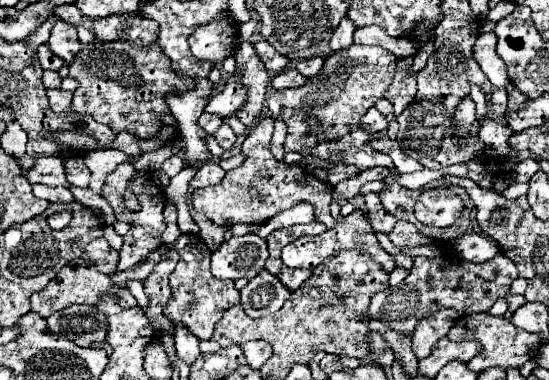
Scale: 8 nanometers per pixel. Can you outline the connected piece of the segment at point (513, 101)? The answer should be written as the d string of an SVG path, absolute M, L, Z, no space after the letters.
M509 83L509 85L507 85L507 93L508 111L515 111L517 107L521 107L521 103L525 103L525 101L527 101L527 95L525 95L525 93L521 93L513 83Z

